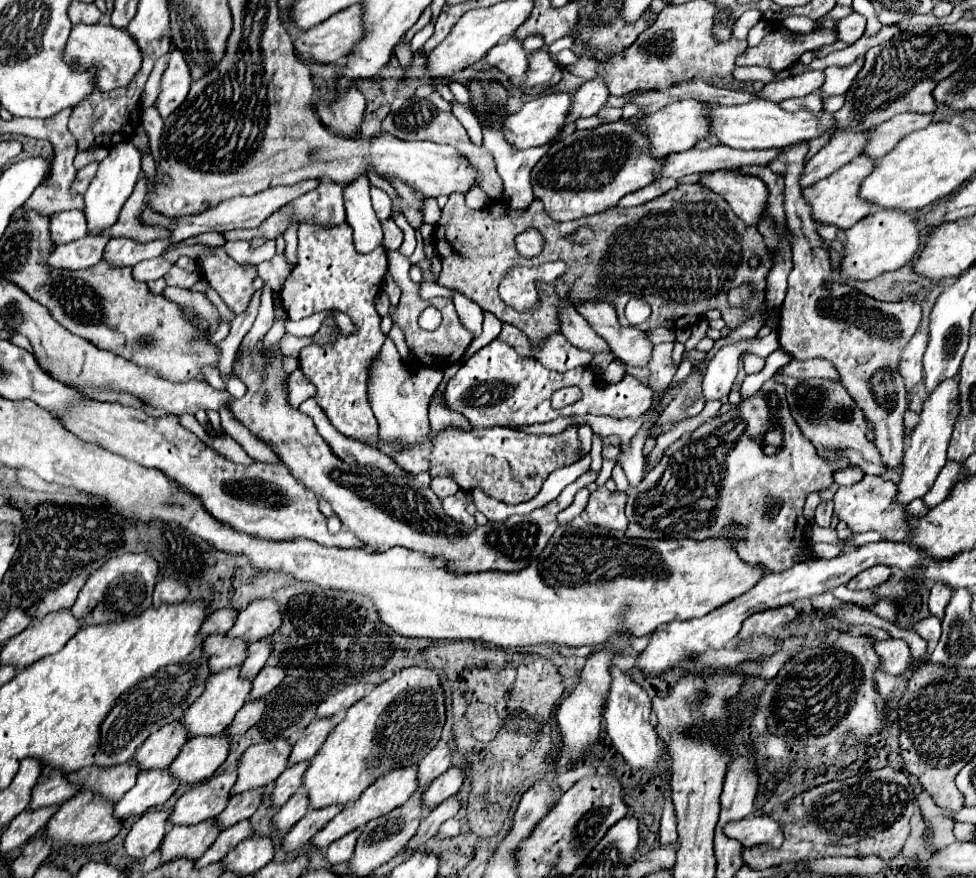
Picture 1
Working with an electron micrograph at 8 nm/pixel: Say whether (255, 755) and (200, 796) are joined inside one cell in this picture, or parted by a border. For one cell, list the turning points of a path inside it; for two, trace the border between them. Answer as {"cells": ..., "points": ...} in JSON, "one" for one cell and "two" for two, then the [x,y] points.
{"cells":"two","points":[[231,797],[229,795],[230,790],[232,789],[232,786],[236,783],[237,780],[237,764]]}

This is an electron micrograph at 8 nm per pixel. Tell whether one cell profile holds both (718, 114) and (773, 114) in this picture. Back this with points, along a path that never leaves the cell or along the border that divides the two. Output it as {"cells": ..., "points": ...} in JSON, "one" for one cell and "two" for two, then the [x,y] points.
{"cells":"one","points":[[746,113]]}

